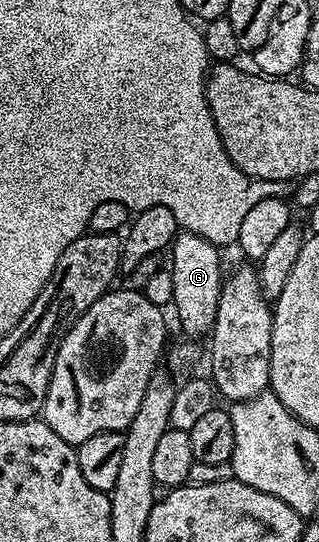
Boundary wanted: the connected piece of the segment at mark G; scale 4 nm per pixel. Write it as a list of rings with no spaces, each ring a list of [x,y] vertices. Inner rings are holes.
[[[180,230],[169,248],[171,264],[169,270],[173,277],[173,312],[179,318],[179,327],[184,336],[210,336],[213,325],[217,321],[217,301],[221,301],[221,289],[225,278],[223,263],[219,260],[220,248],[192,231]]]

